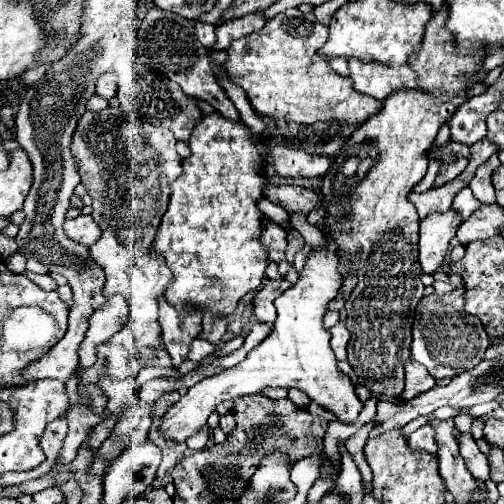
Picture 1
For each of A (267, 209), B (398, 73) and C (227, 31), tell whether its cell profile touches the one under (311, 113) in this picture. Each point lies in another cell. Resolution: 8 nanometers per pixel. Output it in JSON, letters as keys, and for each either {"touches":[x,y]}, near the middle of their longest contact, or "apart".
{"A":"apart","B":{"touches":[361,92]},"C":{"touches":[246,34]}}

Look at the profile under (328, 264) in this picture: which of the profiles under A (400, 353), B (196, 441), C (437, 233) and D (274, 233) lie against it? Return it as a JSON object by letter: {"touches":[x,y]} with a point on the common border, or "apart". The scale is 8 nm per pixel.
{"A":{"touches":[337,257]},"B":{"touches":[196,432]},"C":"apart","D":"apart"}

